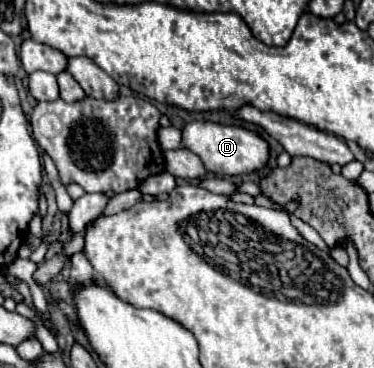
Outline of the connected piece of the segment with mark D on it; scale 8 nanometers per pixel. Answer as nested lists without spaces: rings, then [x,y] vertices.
[[[189,122],[183,128],[183,146],[195,152],[205,168],[217,176],[245,176],[255,170],[265,168],[269,160],[269,144],[257,132],[251,132],[243,126],[225,126],[217,122]]]

